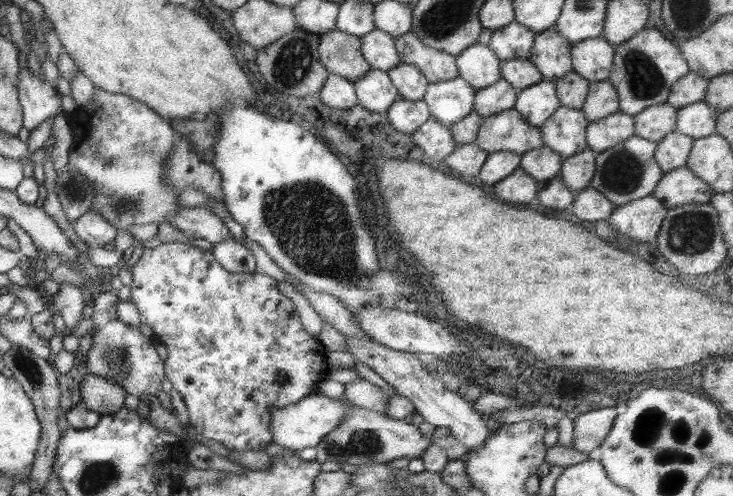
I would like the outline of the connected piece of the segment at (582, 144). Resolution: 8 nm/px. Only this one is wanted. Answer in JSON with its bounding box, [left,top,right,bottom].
[539,106,588,160]

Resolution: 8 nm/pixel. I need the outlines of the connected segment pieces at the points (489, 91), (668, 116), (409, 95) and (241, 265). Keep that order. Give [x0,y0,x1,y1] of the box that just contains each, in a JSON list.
[[472,78,517,118],[632,102,676,144],[386,63,428,100],[210,239,255,273]]

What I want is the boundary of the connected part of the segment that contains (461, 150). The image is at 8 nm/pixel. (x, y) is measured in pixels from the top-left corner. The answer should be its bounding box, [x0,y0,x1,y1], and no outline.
[443,142,487,180]

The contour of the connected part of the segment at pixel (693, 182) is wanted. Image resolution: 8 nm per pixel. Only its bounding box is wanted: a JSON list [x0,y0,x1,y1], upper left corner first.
[652,166,713,209]

